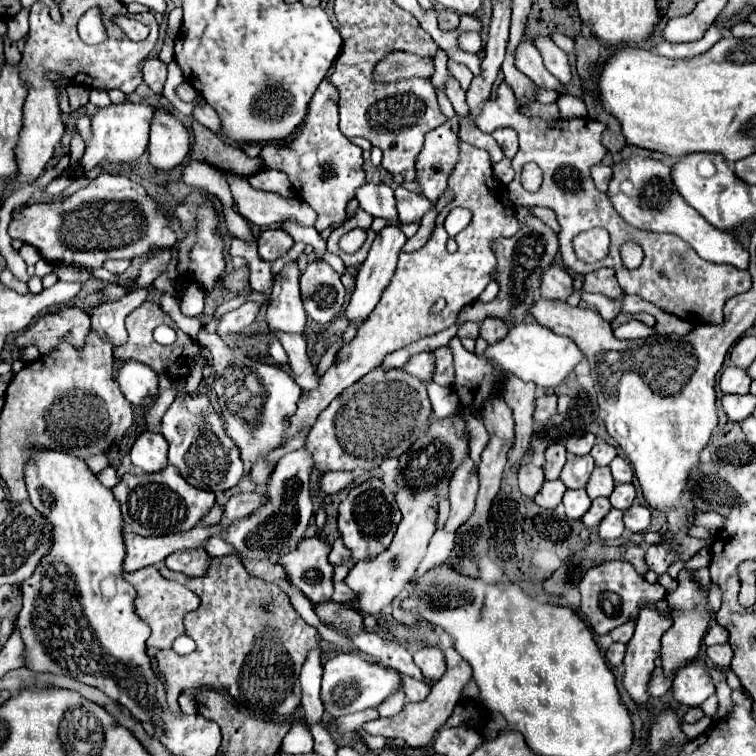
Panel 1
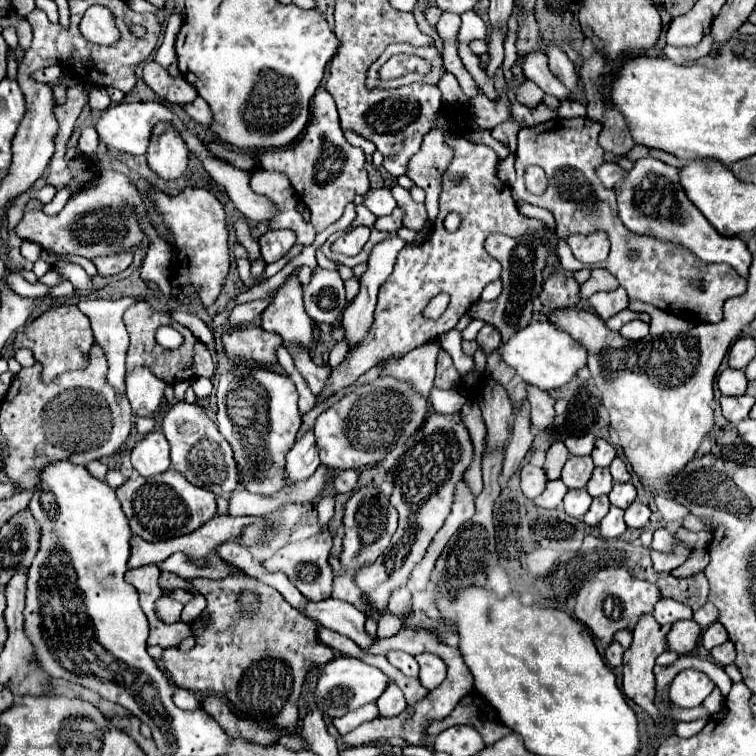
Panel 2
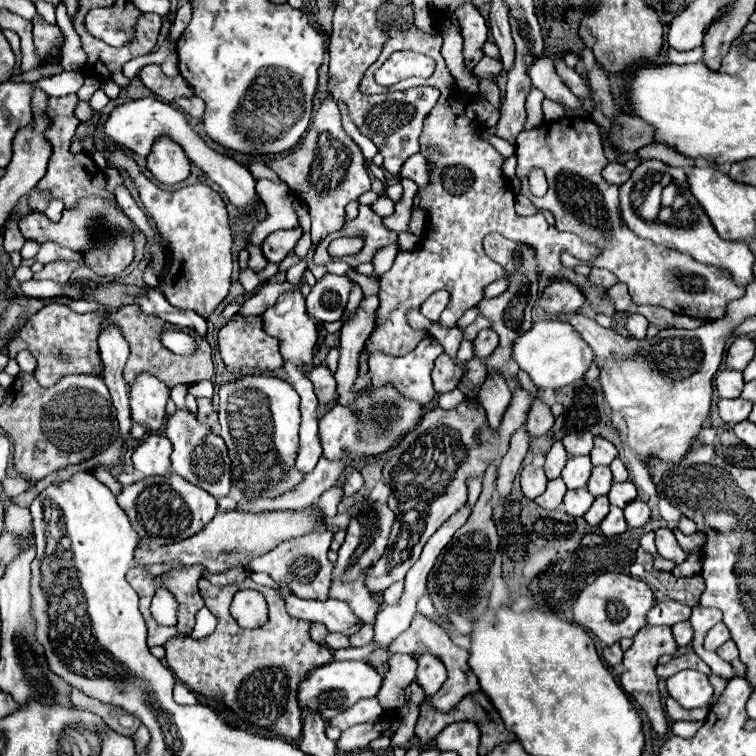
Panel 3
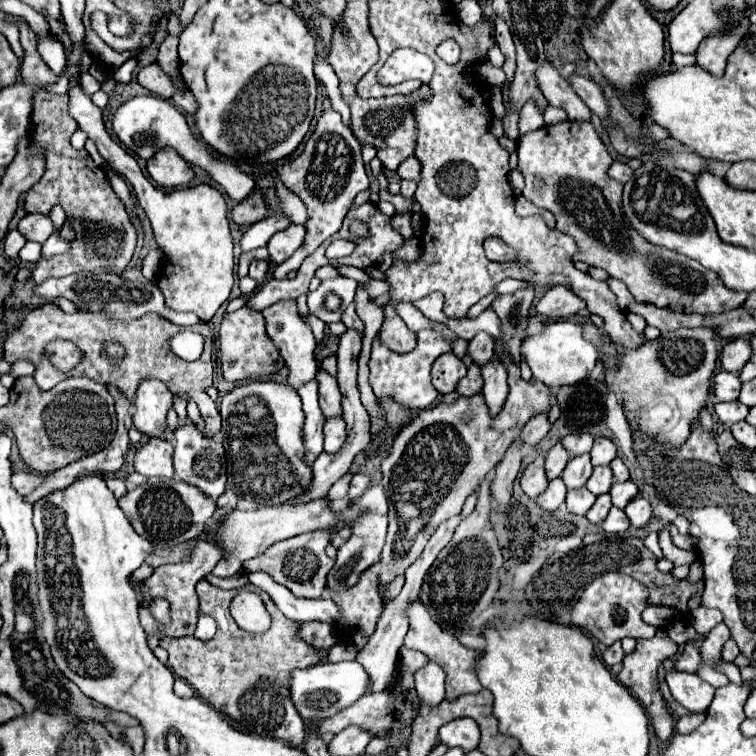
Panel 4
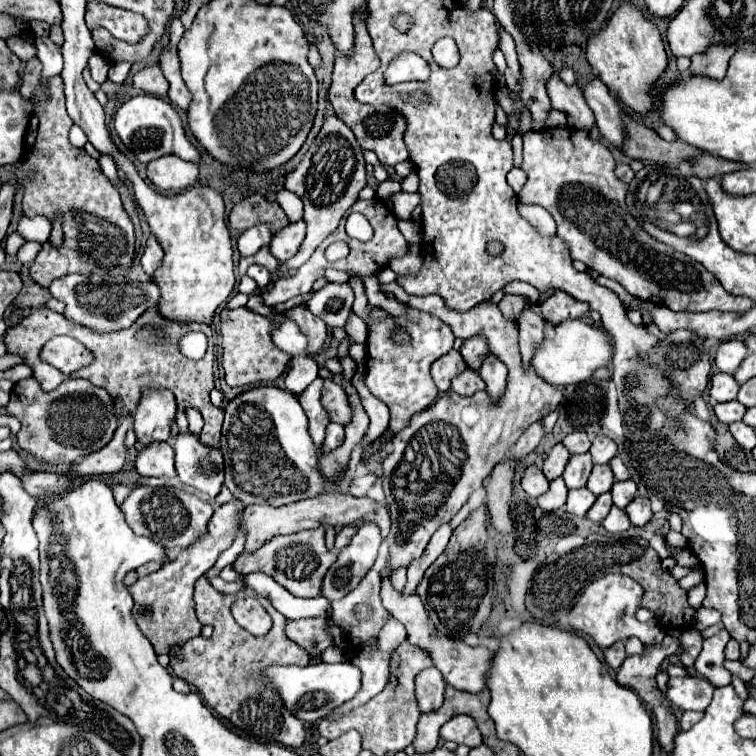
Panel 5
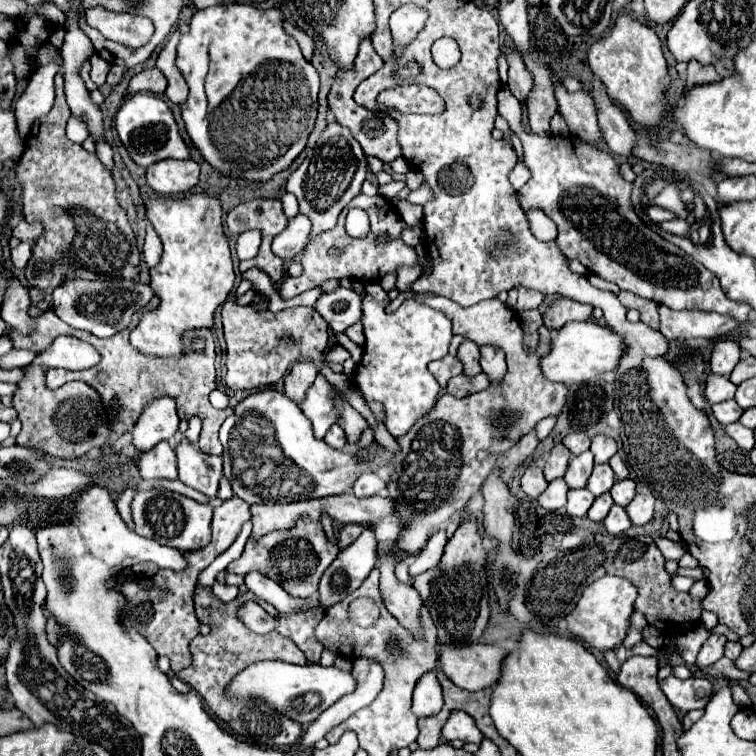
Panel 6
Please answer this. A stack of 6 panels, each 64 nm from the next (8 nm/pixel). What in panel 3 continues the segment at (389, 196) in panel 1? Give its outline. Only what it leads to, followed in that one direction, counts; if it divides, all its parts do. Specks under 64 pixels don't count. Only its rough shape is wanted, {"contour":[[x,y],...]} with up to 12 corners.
{"contour":[[380,196],[372,210],[380,216],[394,212],[394,202],[388,196]]}

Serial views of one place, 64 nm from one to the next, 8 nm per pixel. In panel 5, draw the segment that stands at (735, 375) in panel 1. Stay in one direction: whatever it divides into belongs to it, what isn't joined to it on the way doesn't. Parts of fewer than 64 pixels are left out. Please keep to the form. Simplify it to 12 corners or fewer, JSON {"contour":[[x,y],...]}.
{"contour":[[714,372],[710,400],[736,400],[738,382],[730,374]]}

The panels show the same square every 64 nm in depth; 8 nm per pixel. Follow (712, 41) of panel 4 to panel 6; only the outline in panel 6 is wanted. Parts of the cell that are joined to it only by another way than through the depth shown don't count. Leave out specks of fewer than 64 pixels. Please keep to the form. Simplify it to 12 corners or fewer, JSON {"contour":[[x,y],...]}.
{"contour":[[688,64],[686,90],[720,82],[714,66]]}

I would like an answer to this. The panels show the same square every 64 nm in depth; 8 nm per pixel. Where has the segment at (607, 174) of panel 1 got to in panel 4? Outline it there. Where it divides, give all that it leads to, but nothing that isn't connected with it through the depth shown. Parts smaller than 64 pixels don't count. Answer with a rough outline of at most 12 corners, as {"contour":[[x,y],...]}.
{"contour":[[624,162],[610,166],[610,176],[622,184],[634,174]]}

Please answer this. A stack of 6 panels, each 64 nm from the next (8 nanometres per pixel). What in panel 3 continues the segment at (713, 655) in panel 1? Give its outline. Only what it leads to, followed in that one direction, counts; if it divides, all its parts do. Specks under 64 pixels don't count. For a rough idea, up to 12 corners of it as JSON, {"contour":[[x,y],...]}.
{"contour":[[734,640],[722,644],[716,652],[722,660],[732,662],[738,658]]}

